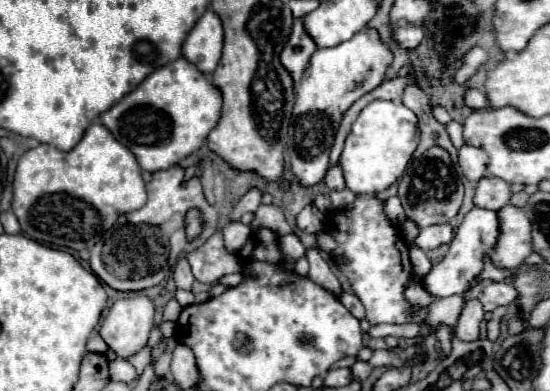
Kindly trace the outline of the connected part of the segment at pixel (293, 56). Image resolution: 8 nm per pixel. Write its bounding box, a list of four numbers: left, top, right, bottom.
[280,18,316,86]

